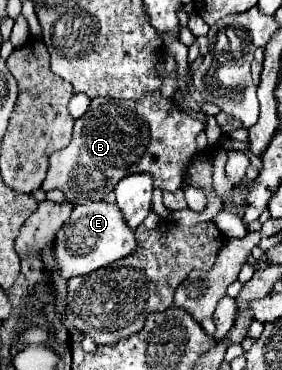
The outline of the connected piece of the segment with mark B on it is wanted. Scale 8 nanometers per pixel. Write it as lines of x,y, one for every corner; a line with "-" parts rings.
160,91
140,101
110,97
92,99
90,109
76,119
72,141
50,155
50,167
42,189
60,189
66,201
78,205
86,201
104,201
126,175
152,173
154,187
174,193
184,185
186,167
198,151
196,137
204,127
200,119
180,111
176,103
162,97

